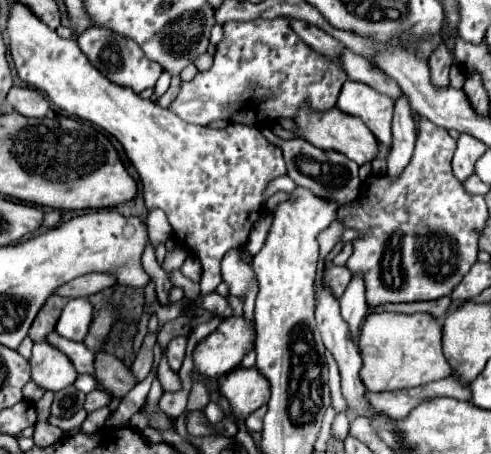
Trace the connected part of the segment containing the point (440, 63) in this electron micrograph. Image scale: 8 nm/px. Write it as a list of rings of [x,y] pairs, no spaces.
[[[441,48],[441,52],[433,52],[433,56],[429,58],[429,72],[431,72],[431,82],[439,88],[449,86],[449,66],[451,66],[453,58],[451,52],[445,48]]]

